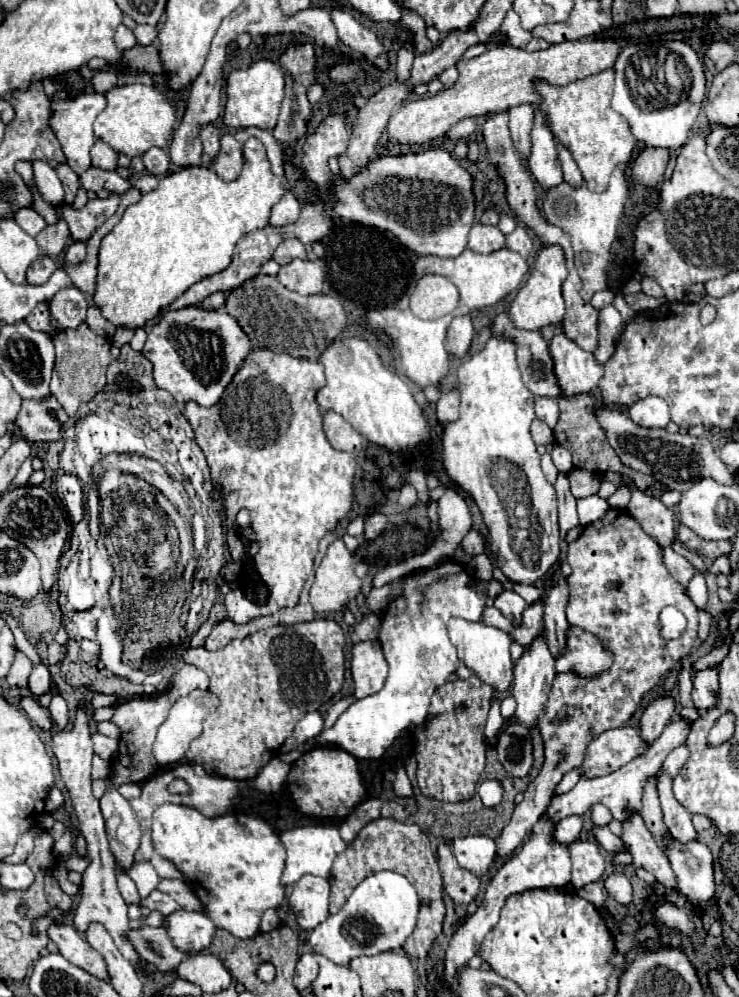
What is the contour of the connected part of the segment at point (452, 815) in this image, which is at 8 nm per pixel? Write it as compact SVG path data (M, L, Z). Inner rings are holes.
M531 728L529 734L531 734L531 742L533 742L533 766L531 766L529 774L523 776L523 778L513 778L509 772L505 772L505 768L503 768L501 762L497 760L497 746L491 746L491 744L487 744L486 746L487 763L485 772L493 772L493 778L499 778L499 780L505 784L505 796L503 796L503 802L501 802L499 806L487 808L487 806L483 806L483 802L481 802L479 796L473 796L471 800L457 803L445 803L432 798L423 798L423 794L420 792L417 785L413 786L413 789L414 798L419 806L417 814L413 816L413 822L415 822L417 826L421 826L423 832L433 834L433 836L441 836L441 838L447 836L449 840L451 840L453 836L467 836L469 830L473 830L473 832L479 830L479 834L483 834L483 836L497 838L497 836L501 834L501 830L507 826L509 818L511 818L511 812L513 812L513 808L515 808L515 802L513 802L515 796L517 796L519 792L523 792L523 790L529 786L531 774L533 774L533 778L535 778L535 776L539 774L541 766L543 766L543 740L541 740L541 734L539 734L539 728ZM431 826L433 826L433 828L435 828L435 826L447 826L447 828L441 832L441 830L431 830Z

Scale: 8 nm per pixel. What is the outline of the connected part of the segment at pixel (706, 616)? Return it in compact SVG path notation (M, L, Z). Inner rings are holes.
M699 610L699 638L705 640L709 636L709 628L711 628L711 614L707 610Z

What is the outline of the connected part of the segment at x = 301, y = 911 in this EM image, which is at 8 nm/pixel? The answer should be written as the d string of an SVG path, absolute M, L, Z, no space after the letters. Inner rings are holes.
M303 876L289 896L289 906L303 930L313 930L329 916L329 882L319 876Z

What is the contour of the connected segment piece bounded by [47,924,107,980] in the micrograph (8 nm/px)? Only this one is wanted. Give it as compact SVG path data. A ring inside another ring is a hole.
M51 924L47 928L47 936L57 944L59 952L75 966L83 968L85 972L107 980L107 968L103 964L103 958L99 956L99 952L95 952L89 942L85 938L81 938L81 934L73 928L73 926L65 926L65 924Z

